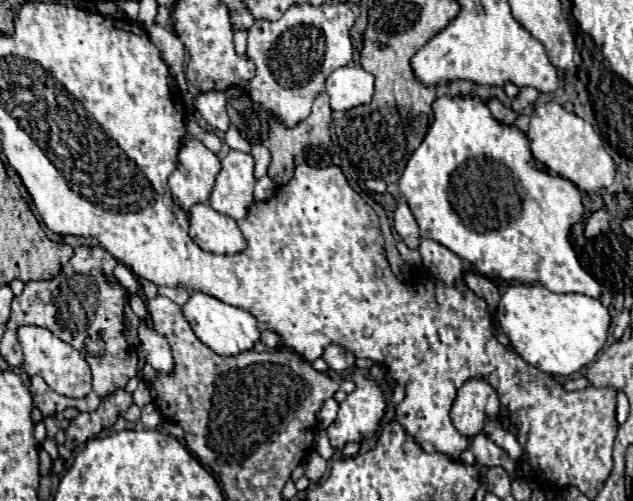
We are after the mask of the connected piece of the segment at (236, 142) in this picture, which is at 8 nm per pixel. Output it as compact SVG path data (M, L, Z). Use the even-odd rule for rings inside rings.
M230 126L228 132L226 132L226 144L228 144L230 148L234 148L234 150L250 152L250 144L248 144L248 140L244 140L244 138L240 136L240 132L238 132L234 126Z

